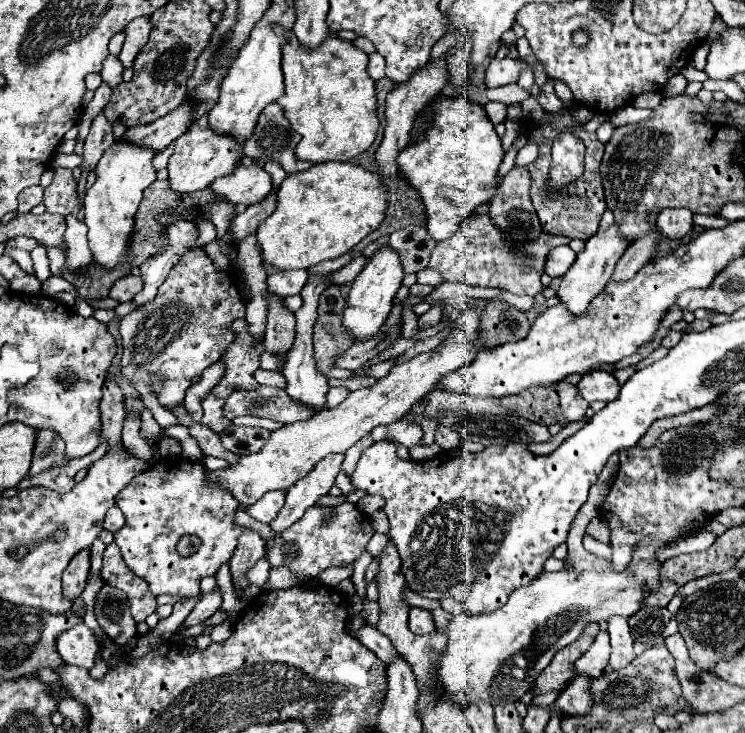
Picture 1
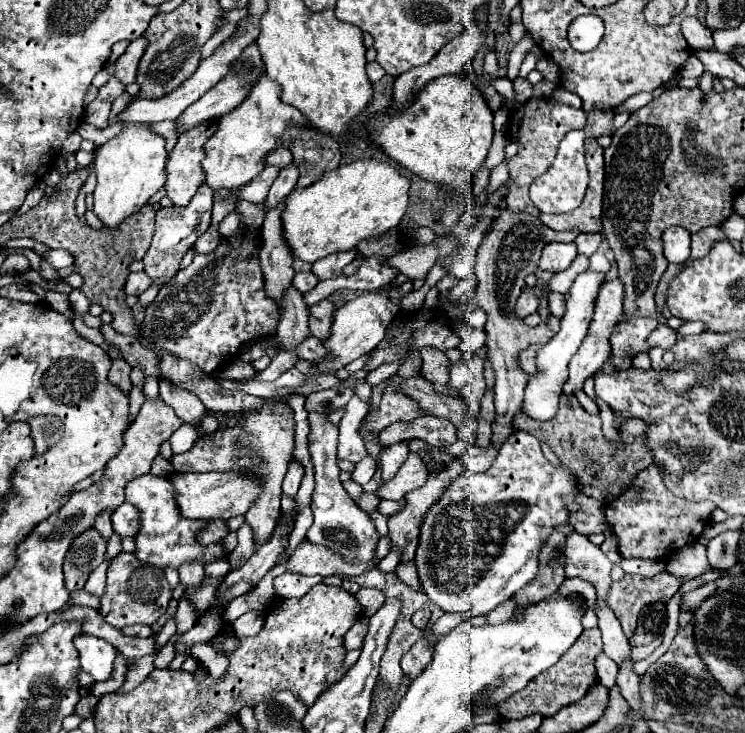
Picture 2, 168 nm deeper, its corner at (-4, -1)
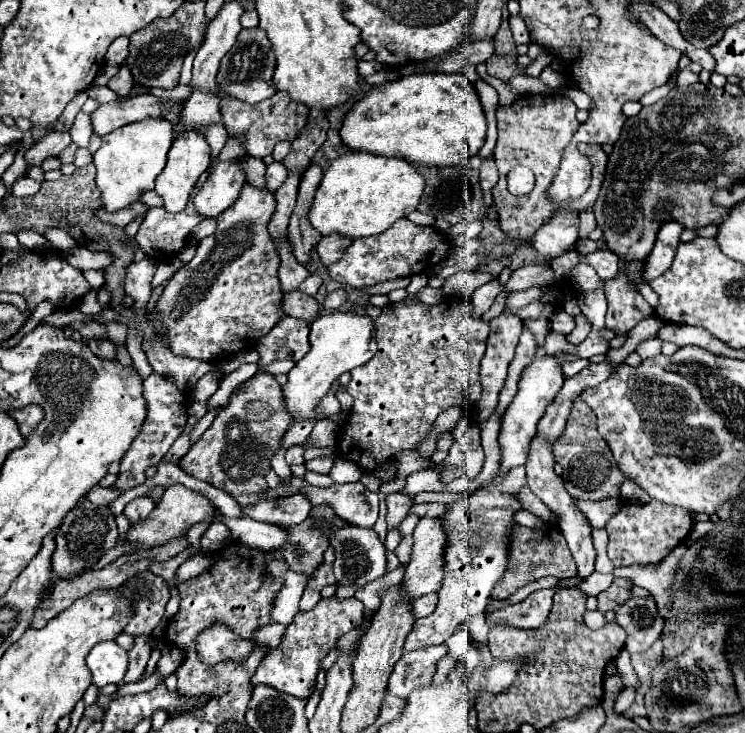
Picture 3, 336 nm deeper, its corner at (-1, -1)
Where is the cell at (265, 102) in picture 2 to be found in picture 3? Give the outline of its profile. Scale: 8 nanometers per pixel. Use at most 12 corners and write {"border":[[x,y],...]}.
{"border":[[229,137],[229,149],[195,195],[195,209],[217,219],[245,185],[237,153],[245,149]]}

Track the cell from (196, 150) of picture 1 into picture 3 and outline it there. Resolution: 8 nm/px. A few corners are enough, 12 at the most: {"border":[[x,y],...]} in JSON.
{"border":[[197,133],[173,141],[155,191],[169,213],[185,209],[211,165]]}

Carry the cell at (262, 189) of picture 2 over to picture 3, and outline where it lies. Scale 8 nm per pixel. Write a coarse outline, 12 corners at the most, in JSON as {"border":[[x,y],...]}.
{"border":[[273,161],[265,177],[269,189],[275,191],[287,179],[283,163]]}

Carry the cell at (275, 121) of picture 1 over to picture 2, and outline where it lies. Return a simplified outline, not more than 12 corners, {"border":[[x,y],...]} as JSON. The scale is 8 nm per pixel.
{"border":[[288,125],[292,151],[304,187],[340,165],[338,143]]}

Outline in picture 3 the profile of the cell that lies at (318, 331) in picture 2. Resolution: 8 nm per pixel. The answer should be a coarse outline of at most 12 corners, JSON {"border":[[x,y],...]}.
{"border":[[299,289],[285,293],[281,309],[285,315],[317,319],[315,297]]}

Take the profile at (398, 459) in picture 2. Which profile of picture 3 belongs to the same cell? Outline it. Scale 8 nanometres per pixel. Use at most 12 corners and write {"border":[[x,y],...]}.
{"border":[[387,495],[389,529],[409,515],[413,495]]}

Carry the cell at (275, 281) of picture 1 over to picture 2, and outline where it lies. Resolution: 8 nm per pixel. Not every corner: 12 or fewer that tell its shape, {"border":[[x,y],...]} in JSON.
{"border":[[296,273],[292,287],[310,291],[318,279],[312,273]]}

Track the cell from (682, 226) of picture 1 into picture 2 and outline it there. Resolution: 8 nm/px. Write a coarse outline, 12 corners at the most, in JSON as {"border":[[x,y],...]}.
{"border":[[672,225],[662,235],[670,263],[690,255],[690,233]]}

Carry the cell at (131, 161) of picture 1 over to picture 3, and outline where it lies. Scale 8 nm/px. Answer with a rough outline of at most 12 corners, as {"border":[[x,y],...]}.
{"border":[[145,117],[93,155],[105,211],[153,189],[175,139]]}

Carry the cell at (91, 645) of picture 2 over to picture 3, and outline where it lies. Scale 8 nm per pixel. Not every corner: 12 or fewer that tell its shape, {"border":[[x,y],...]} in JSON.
{"border":[[115,641],[97,643],[87,655],[93,685],[121,683],[127,651]]}

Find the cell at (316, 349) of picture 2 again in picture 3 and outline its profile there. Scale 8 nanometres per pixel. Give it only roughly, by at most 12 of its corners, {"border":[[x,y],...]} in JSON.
{"border":[[283,317],[261,341],[259,371],[309,351],[309,323]]}

